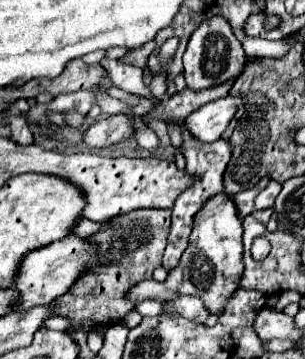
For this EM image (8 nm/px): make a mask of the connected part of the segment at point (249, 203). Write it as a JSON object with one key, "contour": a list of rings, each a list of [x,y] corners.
{"contour":[[[263,177],[261,183],[257,183],[257,187],[233,195],[233,201],[237,201],[237,211],[239,211],[241,217],[247,217],[247,215],[251,215],[255,211],[255,197],[265,189],[265,185],[269,181],[271,181],[271,177]]]}

